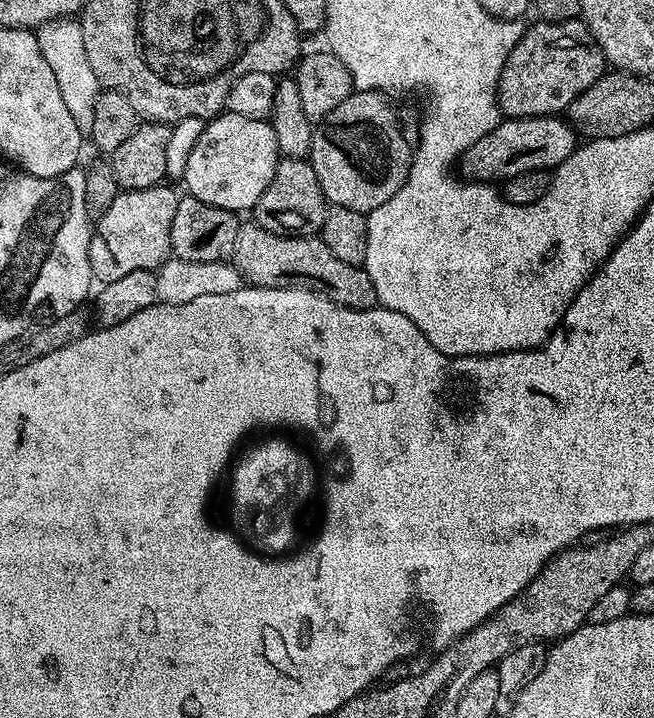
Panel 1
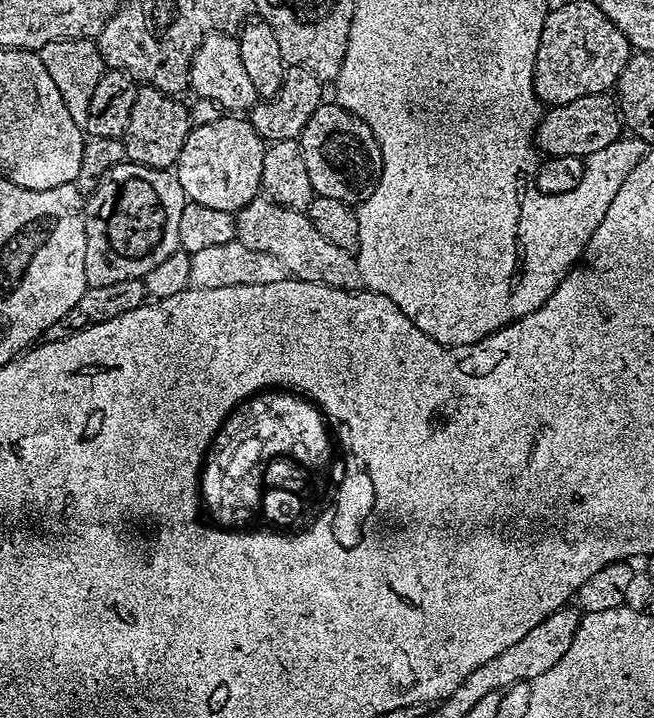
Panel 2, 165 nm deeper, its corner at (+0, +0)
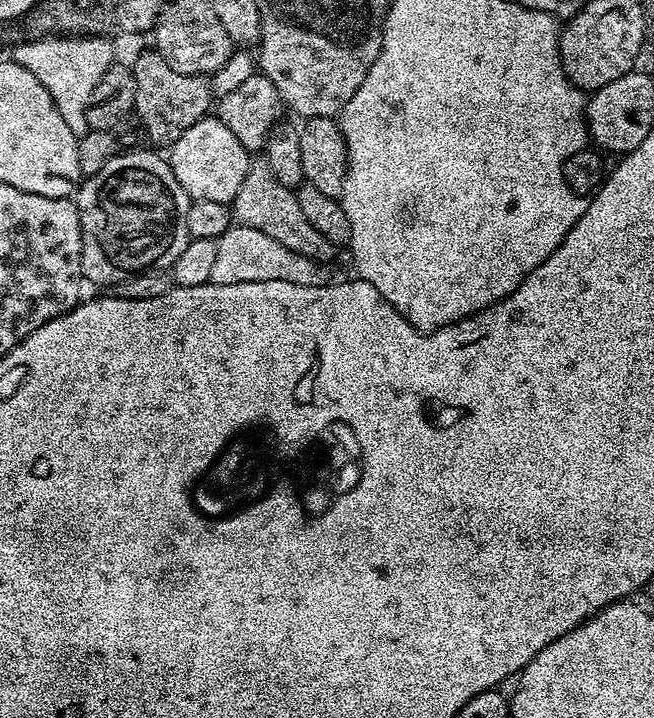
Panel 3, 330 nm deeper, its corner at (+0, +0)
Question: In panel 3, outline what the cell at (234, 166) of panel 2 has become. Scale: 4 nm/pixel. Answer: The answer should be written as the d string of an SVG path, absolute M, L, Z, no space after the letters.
M212 114L194 122L186 134L182 134L170 145L169 152L172 153L167 153L167 162L174 178L178 178L178 186L186 190L189 201L205 200L231 205L232 199L238 194L238 186L242 186L242 178L246 178L250 163L248 149Z

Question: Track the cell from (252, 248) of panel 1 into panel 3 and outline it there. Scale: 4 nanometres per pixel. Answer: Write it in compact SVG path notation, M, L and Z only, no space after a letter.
M256 159L249 163L246 178L242 178L242 186L238 186L238 194L230 205L235 223L246 228L262 230L262 234L274 238L274 242L282 242L282 246L286 246L286 250L294 250L294 254L328 262L334 252L332 243L322 238L322 234L318 234L314 226L310 226L306 214L302 214L302 209L298 207L295 191L282 186L282 182L274 178L274 170L270 170L267 160Z

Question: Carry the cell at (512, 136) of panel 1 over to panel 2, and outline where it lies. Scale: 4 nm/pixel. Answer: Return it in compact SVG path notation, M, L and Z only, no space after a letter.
M611 95L574 98L569 104L549 107L541 115L536 128L536 147L545 157L574 155L585 158L606 146L616 143L622 136L620 109Z

